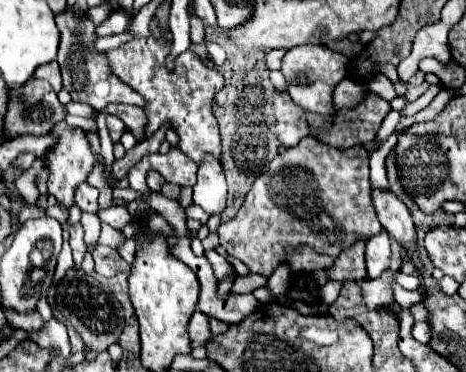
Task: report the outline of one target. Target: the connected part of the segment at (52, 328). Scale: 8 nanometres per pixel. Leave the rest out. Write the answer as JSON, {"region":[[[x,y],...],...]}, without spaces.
{"region":[[[55,318],[45,322],[43,330],[29,332],[29,334],[31,334],[31,340],[37,340],[37,344],[41,344],[43,348],[55,348],[55,350],[61,352],[61,356],[69,356],[71,354],[71,344],[69,344],[67,330]]]}

